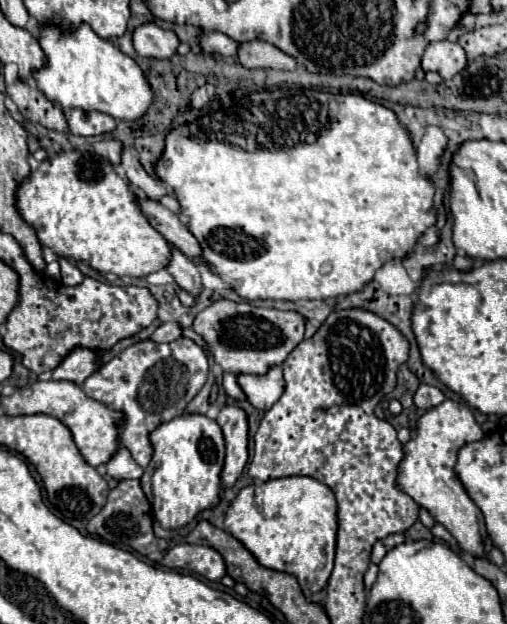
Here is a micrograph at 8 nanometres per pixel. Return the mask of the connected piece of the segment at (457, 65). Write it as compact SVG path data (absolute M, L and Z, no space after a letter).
M441 40L435 44L429 44L423 54L423 70L425 72L437 72L443 80L453 78L457 72L461 72L467 64L463 48L459 48L457 42Z

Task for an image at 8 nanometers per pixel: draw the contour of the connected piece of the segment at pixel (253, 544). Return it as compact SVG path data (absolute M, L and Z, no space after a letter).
M287 476L263 482L259 486L247 486L229 504L223 528L239 542L243 542L243 546L257 558L261 566L293 574L307 600L313 600L319 592L323 592L331 576L337 536L337 502L331 488L327 488L325 484L309 476Z

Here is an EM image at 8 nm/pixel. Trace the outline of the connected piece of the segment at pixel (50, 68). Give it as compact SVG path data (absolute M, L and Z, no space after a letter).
M37 24L37 42L45 52L45 66L33 70L39 92L61 104L63 108L81 108L105 112L117 120L137 120L151 106L151 88L143 80L143 72L133 58L125 56L109 40L99 38L89 24L77 26L73 32L61 30L57 24Z

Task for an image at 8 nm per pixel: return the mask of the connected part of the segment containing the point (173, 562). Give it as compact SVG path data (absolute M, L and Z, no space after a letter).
M175 544L165 552L159 564L173 570L191 570L207 580L221 580L225 576L225 564L219 552L197 544Z

